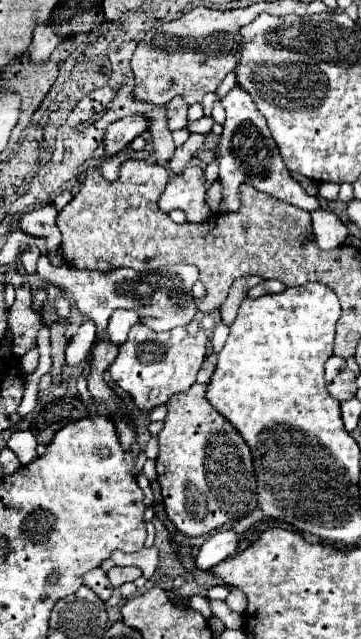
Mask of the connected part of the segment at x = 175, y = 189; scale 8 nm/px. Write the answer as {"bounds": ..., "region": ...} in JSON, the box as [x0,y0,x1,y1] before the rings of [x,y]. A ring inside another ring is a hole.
{"bounds":[159,167,211,221],"region":[[[187,167],[185,173],[173,175],[159,199],[161,211],[169,213],[171,209],[183,209],[189,221],[205,221],[211,211],[205,207],[205,191],[207,191],[205,169]]]}

